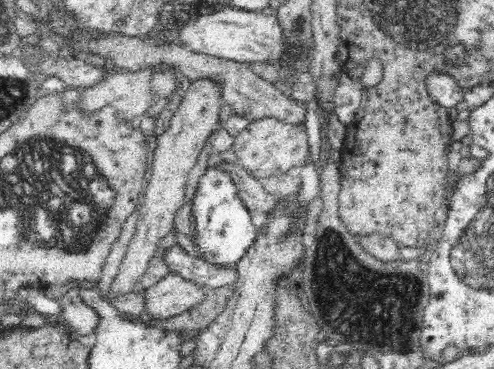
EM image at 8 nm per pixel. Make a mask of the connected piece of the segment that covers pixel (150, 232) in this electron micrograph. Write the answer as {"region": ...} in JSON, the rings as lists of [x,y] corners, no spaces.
{"region":[[[200,79],[191,83],[179,104],[173,117],[169,122],[166,132],[156,138],[157,147],[153,152],[152,174],[146,192],[138,203],[139,216],[136,222],[135,232],[128,251],[122,260],[118,275],[114,282],[108,287],[106,300],[108,298],[125,298],[126,294],[136,292],[138,282],[146,276],[150,262],[156,257],[158,244],[164,236],[174,230],[174,216],[178,208],[184,204],[186,198],[186,184],[188,184],[188,173],[194,168],[197,157],[202,154],[208,138],[214,130],[218,129],[219,113],[223,103],[220,96],[220,85],[210,79]]]}

